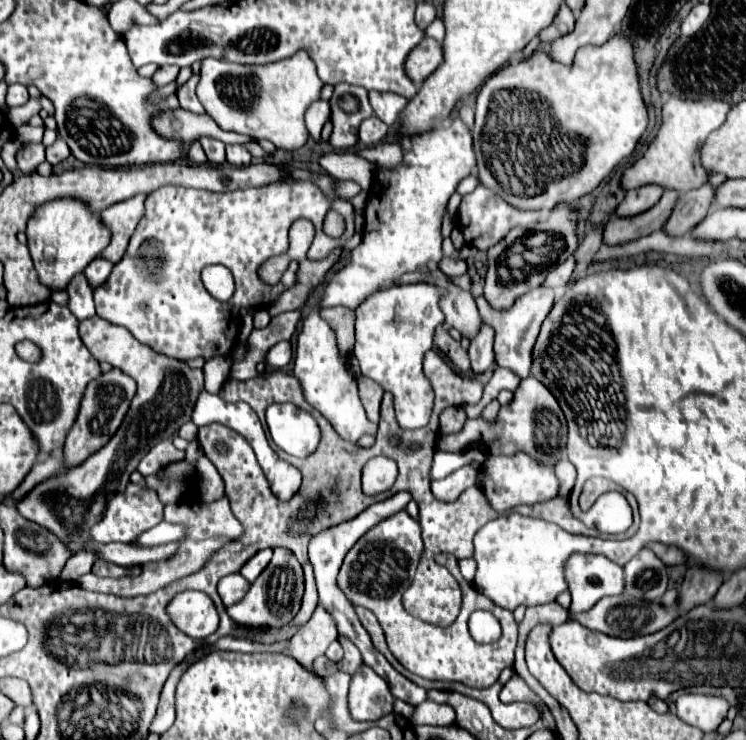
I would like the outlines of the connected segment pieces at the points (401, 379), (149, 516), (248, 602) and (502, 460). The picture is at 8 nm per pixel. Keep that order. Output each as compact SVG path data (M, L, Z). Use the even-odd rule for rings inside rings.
M428 283L396 285L376 291L356 307L356 347L364 377L376 381L384 391L394 395L394 413L402 429L420 429L430 421L434 407L432 383L422 371L422 357L434 347L434 331L444 323L438 307L444 291Z
M128 483L124 493L118 493L110 499L106 515L102 517L100 523L96 523L90 529L90 535L94 541L98 543L112 543L112 541L134 541L138 539L138 535L142 535L144 531L152 529L154 525L158 525L162 521L162 503L156 497L156 493L152 489L146 489L144 485L136 485L136 483Z
M276 547L274 557L268 567L260 573L260 577L252 583L246 597L232 607L228 607L228 615L242 627L284 627L288 625L296 613L300 611L304 595L304 571L298 559L290 549Z
M518 453L514 457L488 457L478 473L478 483L490 501L490 505L498 511L512 509L520 503L538 503L538 501L548 501L558 495L558 479L554 475L552 467L536 463L532 457L526 453Z

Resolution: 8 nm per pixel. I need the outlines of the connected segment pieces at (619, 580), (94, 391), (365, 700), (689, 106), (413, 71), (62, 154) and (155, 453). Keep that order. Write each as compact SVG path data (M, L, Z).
M574 553L566 561L566 581L572 595L572 613L588 611L606 595L620 595L624 589L624 569L604 555Z
M112 369L108 373L102 373L98 379L94 379L80 403L80 411L76 417L76 423L72 425L66 443L64 443L64 467L76 467L80 463L84 463L90 455L94 455L98 449L102 449L112 435L118 431L130 401L136 393L136 381L132 377L128 377L126 373L122 373L120 369Z
M362 667L354 673L348 691L348 709L350 717L356 721L374 721L392 713L394 697L386 687L386 681L380 679L370 667Z
M670 97L662 105L662 123L658 129L658 135L648 145L646 153L624 171L620 179L620 187L624 191L630 191L634 187L644 185L662 185L666 191L690 191L698 189L706 183L708 173L700 165L700 147L706 141L706 137L718 129L726 121L726 113L730 111L730 105L724 101L704 99L704 101L690 101L680 97Z
M424 39L414 51L410 51L410 59L406 59L406 75L422 85L422 81L442 63L442 45L434 39Z
M56 141L54 145L50 145L50 147L46 149L46 161L52 163L52 165L58 165L58 163L64 161L68 155L70 155L70 149L68 149L68 145L66 145L64 141Z
M162 439L146 453L146 457L140 461L138 471L146 475L154 475L160 469L170 465L173 462L181 461L185 457L185 452L178 450L169 439Z

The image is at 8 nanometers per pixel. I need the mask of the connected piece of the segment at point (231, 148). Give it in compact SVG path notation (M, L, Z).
M226 145L226 161L234 167L246 167L252 163L252 155L242 145Z

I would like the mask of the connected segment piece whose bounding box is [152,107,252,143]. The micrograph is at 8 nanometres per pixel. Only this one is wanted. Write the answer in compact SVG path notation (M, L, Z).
M178 107L178 111L162 111L162 115L154 115L152 123L158 135L166 135L168 139L178 137L182 141L190 141L190 139L208 135L224 143L250 143L252 141L250 137L238 135L232 131L222 131L218 123L210 119L210 115L196 115L182 107Z

